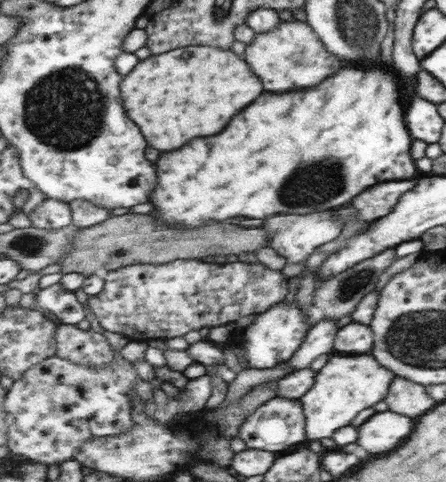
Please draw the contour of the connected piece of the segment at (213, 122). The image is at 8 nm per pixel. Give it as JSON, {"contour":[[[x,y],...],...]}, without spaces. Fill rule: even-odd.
{"contour":[[[204,45],[152,55],[122,81],[126,113],[142,125],[150,145],[162,151],[176,151],[196,137],[222,133],[230,119],[262,93],[260,77],[240,55]]]}

